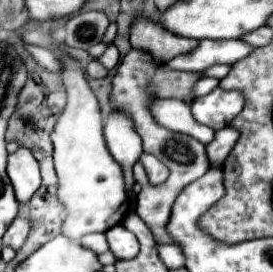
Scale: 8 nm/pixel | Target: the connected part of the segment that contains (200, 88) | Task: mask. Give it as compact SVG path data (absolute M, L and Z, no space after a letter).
M205 77L199 79L194 86L194 97L201 97L210 93L219 85L219 80L212 77Z

